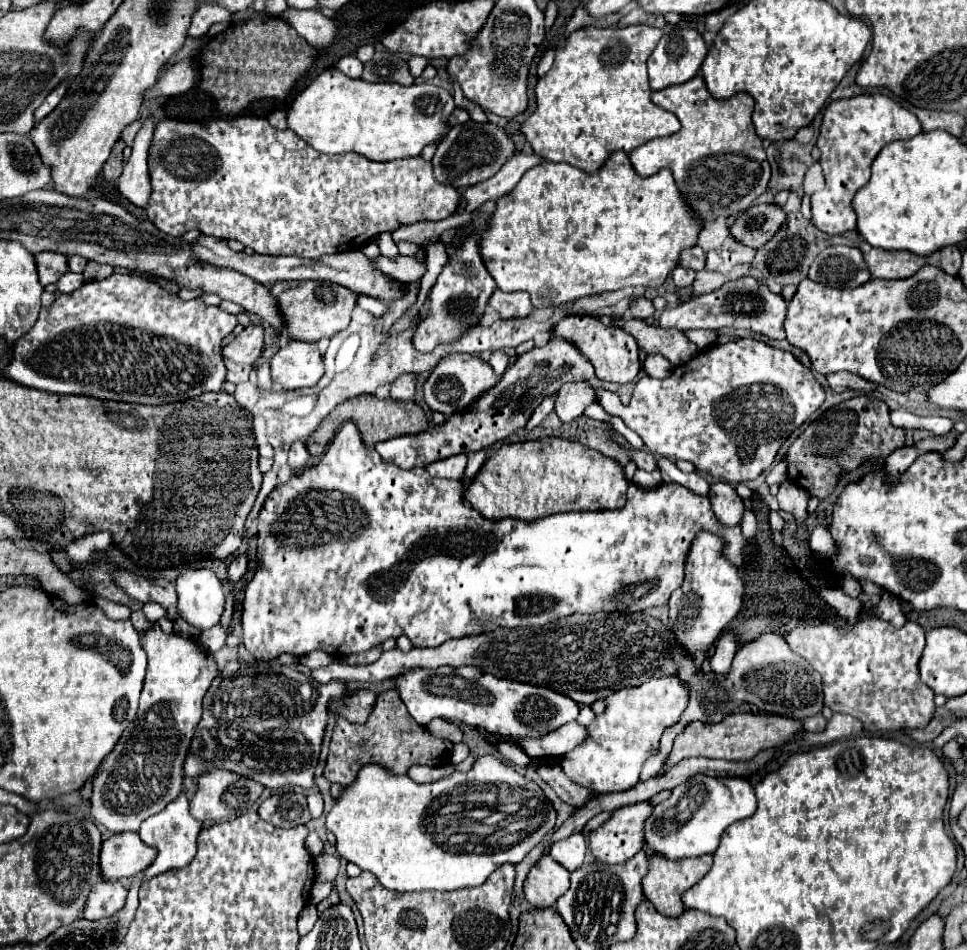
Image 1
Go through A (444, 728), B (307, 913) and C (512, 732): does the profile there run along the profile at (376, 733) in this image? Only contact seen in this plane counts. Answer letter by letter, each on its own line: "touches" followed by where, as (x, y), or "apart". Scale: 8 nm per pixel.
A: touches (438, 737)
B: apart
C: touches (407, 708)

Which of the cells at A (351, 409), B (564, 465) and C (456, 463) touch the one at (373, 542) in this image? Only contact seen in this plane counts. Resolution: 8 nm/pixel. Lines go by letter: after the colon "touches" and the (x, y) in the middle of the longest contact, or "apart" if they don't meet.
A: touches (338, 429)
B: touches (545, 515)
C: touches (440, 477)

